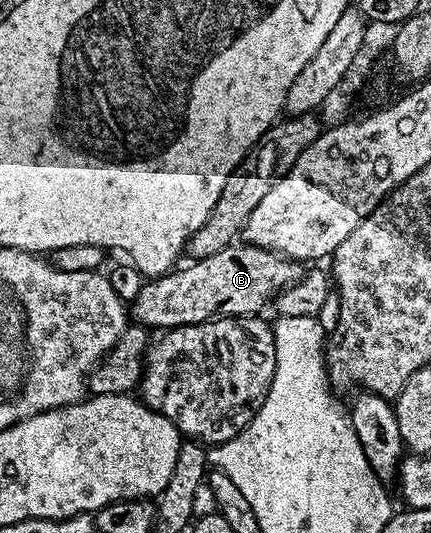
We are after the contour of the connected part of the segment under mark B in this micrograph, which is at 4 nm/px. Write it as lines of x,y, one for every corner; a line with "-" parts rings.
245,243
229,245
216,255
208,255
208,259
191,260
189,264
187,269
175,267
170,272
143,284
140,295
136,295
132,303
132,317
137,324
146,326
150,331
165,331
212,321
215,317
252,317
261,314
261,309
265,305
269,306
281,289
292,287
292,283
299,281
304,272
301,261

